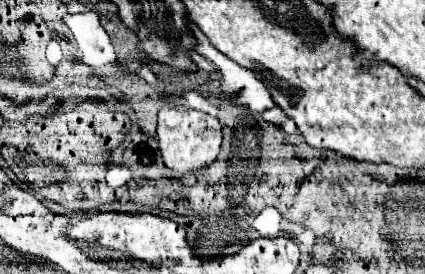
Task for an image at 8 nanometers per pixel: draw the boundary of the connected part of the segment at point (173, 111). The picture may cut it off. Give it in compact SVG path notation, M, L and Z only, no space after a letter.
M166 103L158 111L158 143L160 151L164 157L164 163L178 171L178 173L188 173L194 169L200 169L208 163L212 163L220 151L222 143L222 131L220 123L216 117L210 117L202 111L196 111L192 107L180 105L180 103Z

